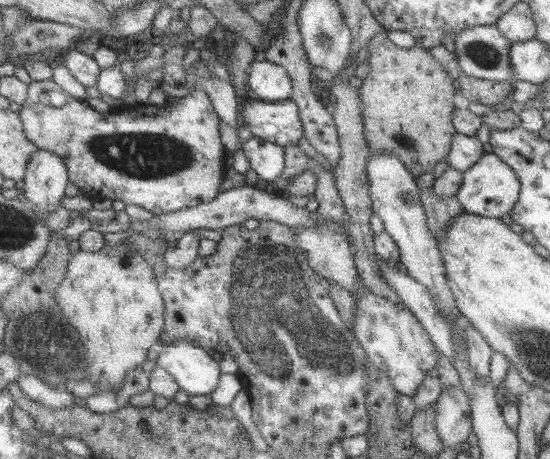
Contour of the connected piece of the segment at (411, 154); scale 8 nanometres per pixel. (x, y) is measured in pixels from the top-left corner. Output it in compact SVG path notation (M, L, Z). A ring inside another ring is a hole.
M384 29L367 42L366 48L369 50L367 61L370 70L366 78L361 79L362 84L357 88L357 93L363 104L361 115L367 150L398 157L412 176L431 172L434 164L445 160L451 149L451 138L455 133L451 112L461 103L456 88L450 83L449 74L441 69L427 49L419 45L409 49L397 47L386 38Z

